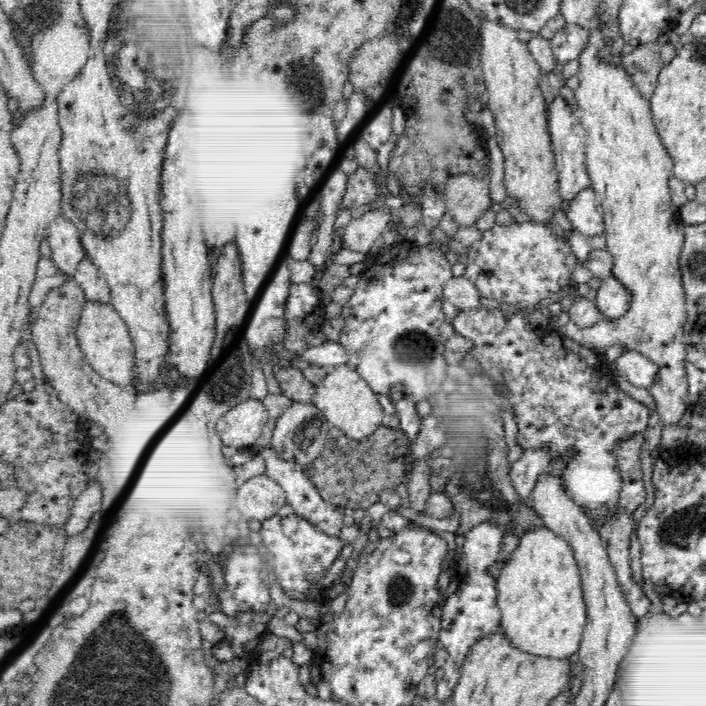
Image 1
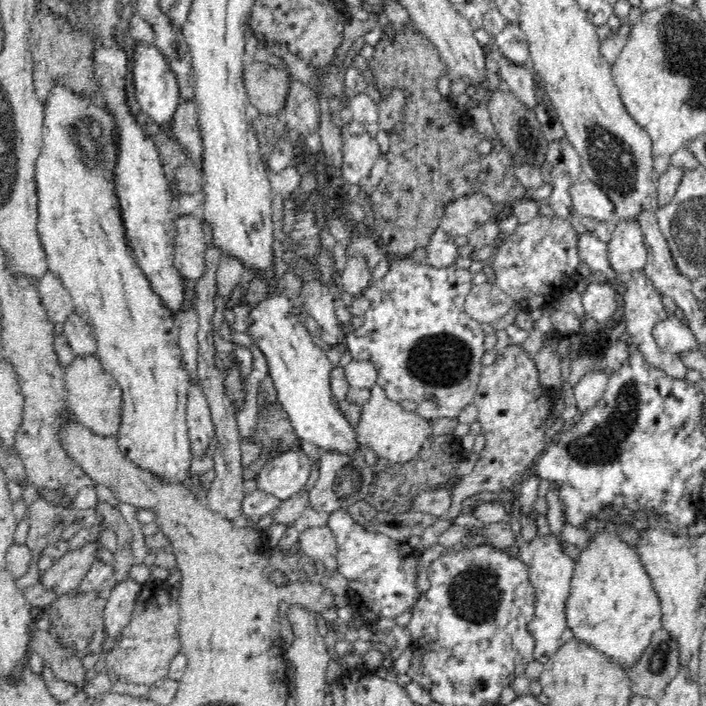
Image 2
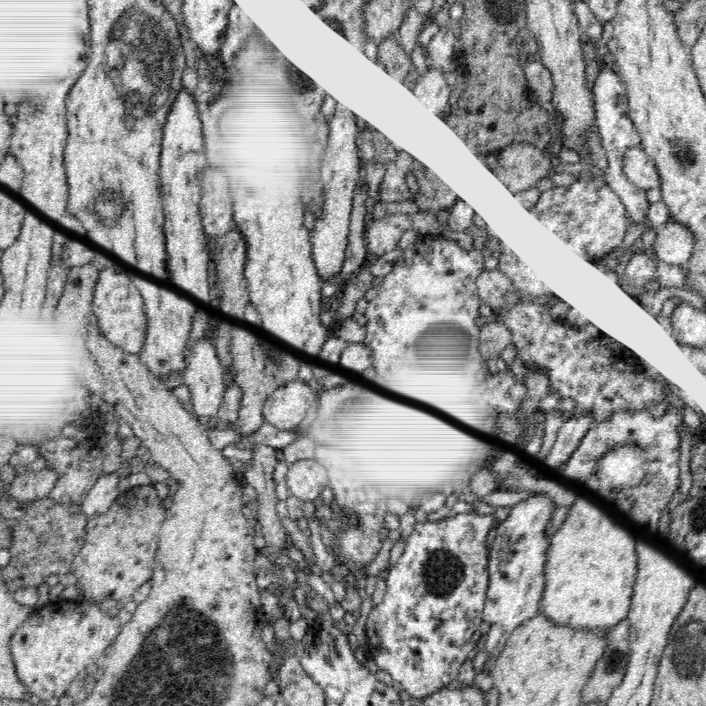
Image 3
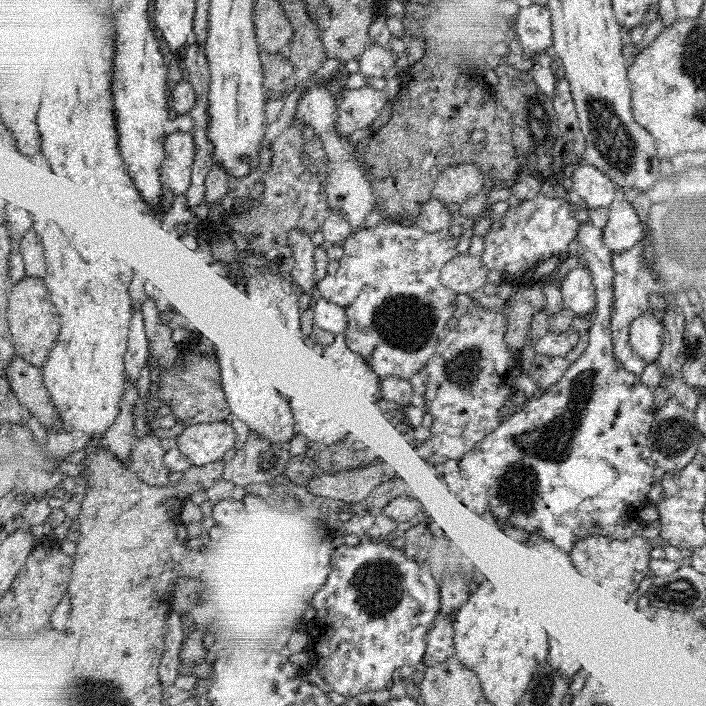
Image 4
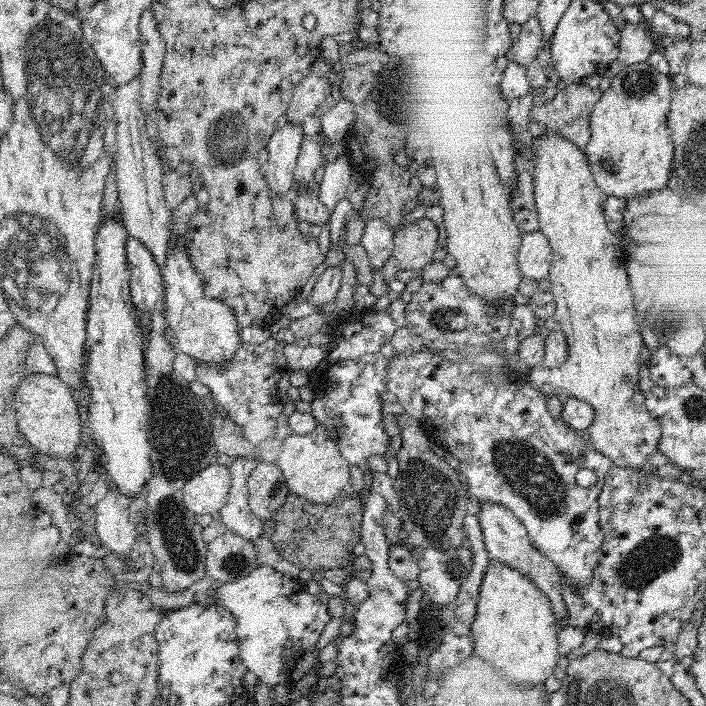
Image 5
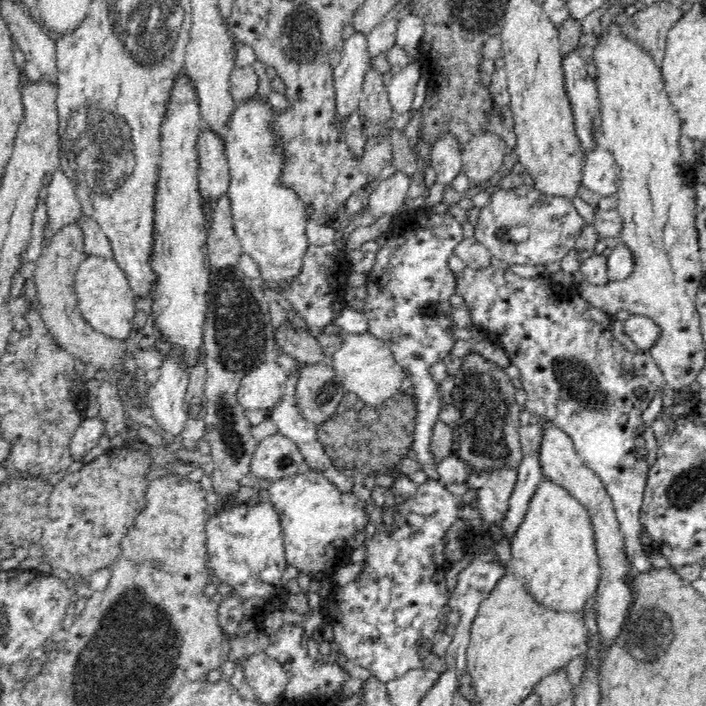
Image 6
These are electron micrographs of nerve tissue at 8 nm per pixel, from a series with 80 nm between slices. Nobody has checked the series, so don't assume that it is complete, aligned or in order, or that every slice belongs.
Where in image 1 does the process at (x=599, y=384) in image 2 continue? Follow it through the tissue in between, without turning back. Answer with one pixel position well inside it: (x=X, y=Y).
(x=524, y=473)

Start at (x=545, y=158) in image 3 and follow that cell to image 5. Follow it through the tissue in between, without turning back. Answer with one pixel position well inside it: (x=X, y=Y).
(x=414, y=248)

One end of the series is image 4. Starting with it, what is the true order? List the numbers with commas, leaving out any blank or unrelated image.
4, 2, 3, 1, 6, 5

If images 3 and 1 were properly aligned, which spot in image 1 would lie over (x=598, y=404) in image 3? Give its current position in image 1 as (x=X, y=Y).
(x=568, y=422)

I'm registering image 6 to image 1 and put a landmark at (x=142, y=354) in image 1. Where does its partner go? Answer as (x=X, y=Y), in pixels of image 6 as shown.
(x=135, y=303)

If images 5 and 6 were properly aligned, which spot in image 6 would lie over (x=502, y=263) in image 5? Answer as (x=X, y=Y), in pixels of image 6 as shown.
(x=570, y=174)

